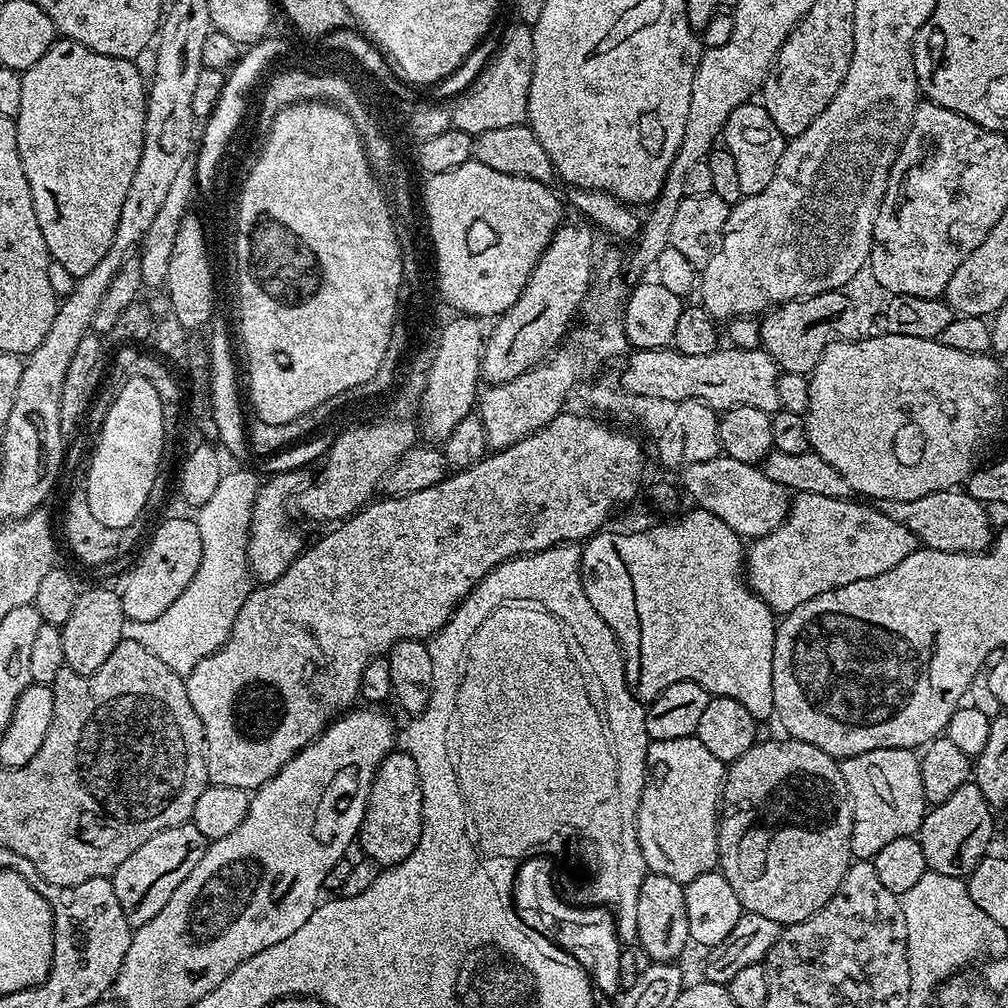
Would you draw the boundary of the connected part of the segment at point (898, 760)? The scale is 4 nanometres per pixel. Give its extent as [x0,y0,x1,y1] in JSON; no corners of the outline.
[839,746,926,861]

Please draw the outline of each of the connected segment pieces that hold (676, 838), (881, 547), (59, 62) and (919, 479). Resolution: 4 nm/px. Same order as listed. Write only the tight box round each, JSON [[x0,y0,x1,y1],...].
[[636,735,726,886],[746,492,917,614],[14,38,146,278],[806,332,1004,501]]

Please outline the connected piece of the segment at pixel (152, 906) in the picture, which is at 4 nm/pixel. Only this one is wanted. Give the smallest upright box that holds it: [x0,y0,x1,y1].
[110,822,209,929]

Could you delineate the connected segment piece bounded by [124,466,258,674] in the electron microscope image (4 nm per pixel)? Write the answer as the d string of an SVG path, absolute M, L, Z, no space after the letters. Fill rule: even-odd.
M244 466L236 467L238 468L233 472L225 471L221 475L214 495L195 513L198 534L202 534L202 562L198 562L198 574L194 574L190 586L186 586L186 590L182 590L182 594L174 598L174 606L170 606L166 614L154 618L154 622L128 620L124 625L124 639L146 646L150 654L162 658L162 662L166 662L170 670L181 674L194 670L194 666L198 666L202 658L214 654L228 641L228 635L232 633L232 627L238 618L238 610L242 610L249 592L254 587L254 580L248 566L248 531L258 479L256 480L254 473L247 472Z

